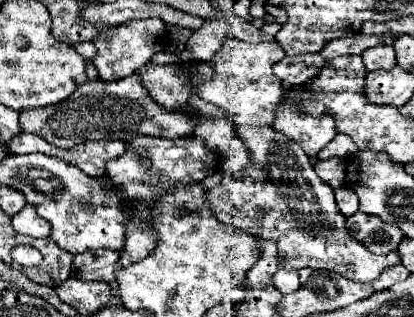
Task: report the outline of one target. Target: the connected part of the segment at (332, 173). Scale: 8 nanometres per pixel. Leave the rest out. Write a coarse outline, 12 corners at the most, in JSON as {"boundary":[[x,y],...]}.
{"boundary":[[345,159],[319,161],[315,173],[333,189],[345,185]]}

